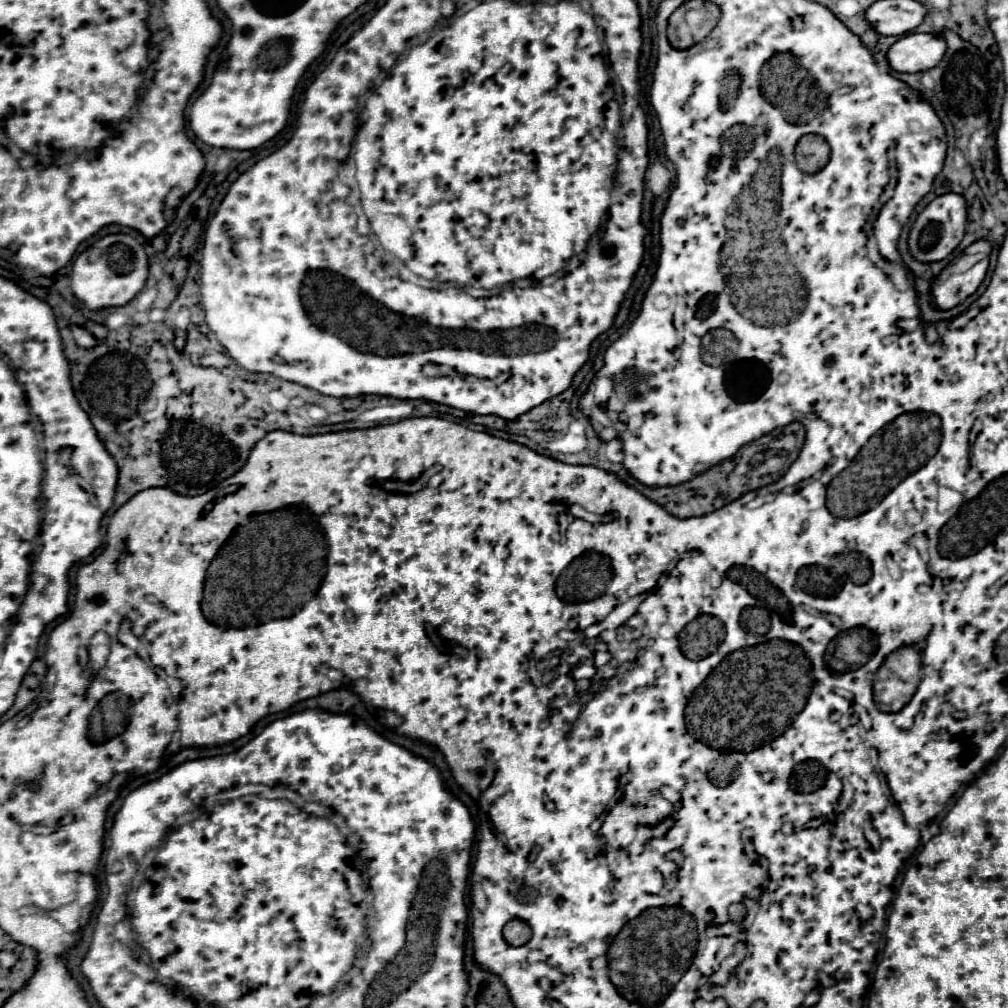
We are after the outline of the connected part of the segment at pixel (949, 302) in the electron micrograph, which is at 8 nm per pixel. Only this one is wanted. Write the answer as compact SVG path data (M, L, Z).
M989 257L977 261L969 271L959 273L959 275L939 275L931 287L933 291L933 303L939 309L951 309L965 301L969 295L977 291L981 281L985 279L989 269Z

